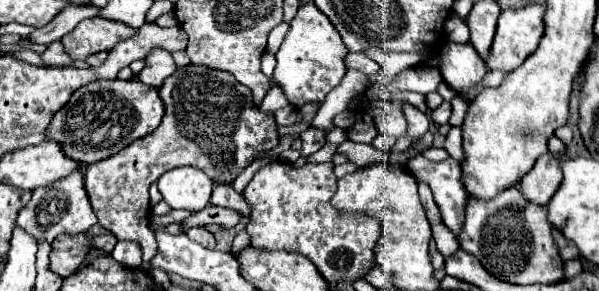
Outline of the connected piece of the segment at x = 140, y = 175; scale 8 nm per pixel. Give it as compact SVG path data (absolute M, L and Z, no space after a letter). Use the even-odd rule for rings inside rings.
M200 65L180 67L158 89L164 101L164 119L160 127L148 137L136 139L118 155L88 165L86 191L92 201L100 225L118 239L138 241L146 263L138 269L148 271L150 259L158 253L158 241L148 225L148 187L174 167L196 167L204 171L214 183L232 185L234 179L260 153L278 145L278 131L272 113L262 113L252 107L252 93L240 85L230 73Z

